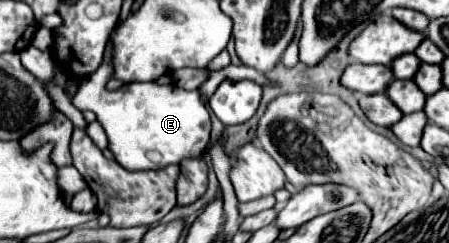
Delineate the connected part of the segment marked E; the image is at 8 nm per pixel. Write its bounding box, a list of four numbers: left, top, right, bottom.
[72,62,210,170]

